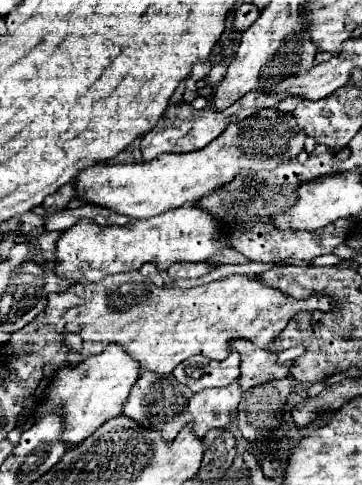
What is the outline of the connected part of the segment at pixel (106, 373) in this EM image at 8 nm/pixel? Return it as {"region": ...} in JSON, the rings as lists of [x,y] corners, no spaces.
{"region":[[[112,343],[106,347],[104,353],[88,357],[78,367],[60,369],[60,375],[56,375],[56,379],[43,393],[40,407],[34,409],[35,417],[58,409],[64,419],[64,431],[60,435],[60,441],[68,447],[76,447],[84,439],[88,439],[98,427],[102,427],[106,421],[122,413],[122,407],[138,375],[140,375],[138,363],[130,355],[126,355],[120,345]]]}

